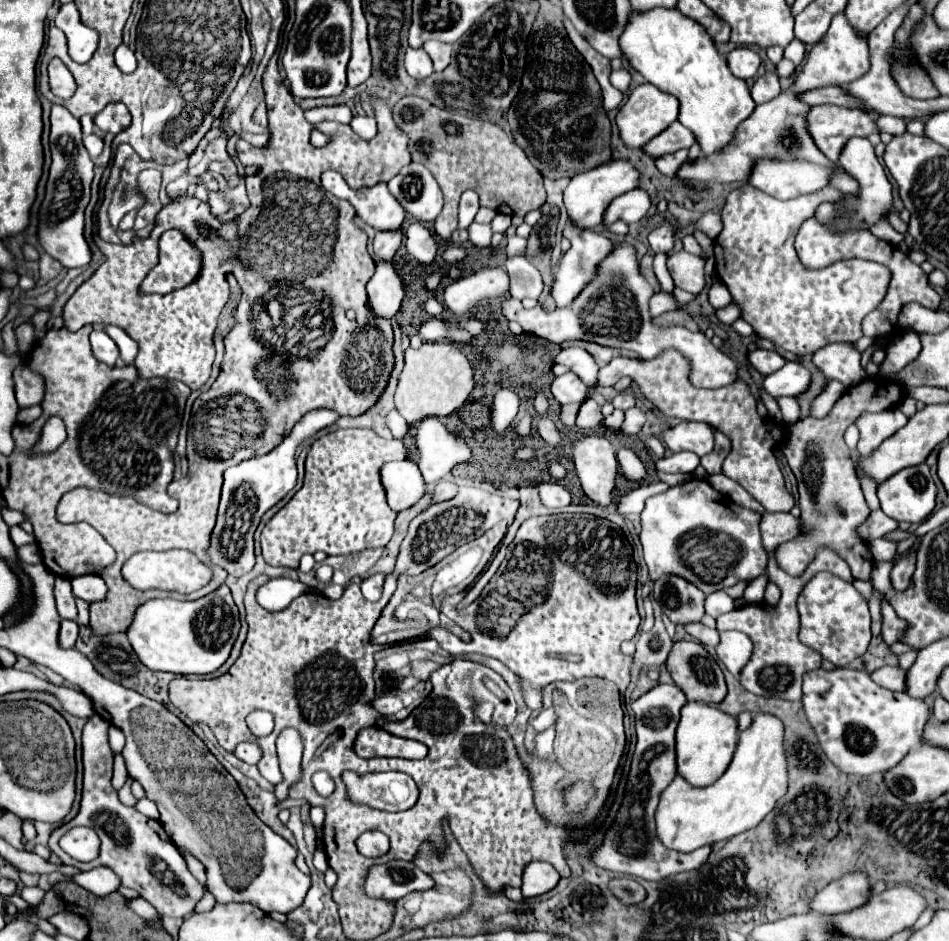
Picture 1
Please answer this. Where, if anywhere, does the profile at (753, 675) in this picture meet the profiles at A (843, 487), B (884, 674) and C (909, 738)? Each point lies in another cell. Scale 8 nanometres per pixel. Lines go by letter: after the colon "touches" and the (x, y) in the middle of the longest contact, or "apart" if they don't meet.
A: touches (812, 560)
B: apart
C: touches (802, 680)

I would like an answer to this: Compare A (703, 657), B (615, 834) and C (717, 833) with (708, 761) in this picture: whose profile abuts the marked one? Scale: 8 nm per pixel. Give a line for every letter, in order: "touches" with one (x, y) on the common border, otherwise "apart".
A: touches (703, 701)
B: touches (675, 738)
C: touches (722, 772)

